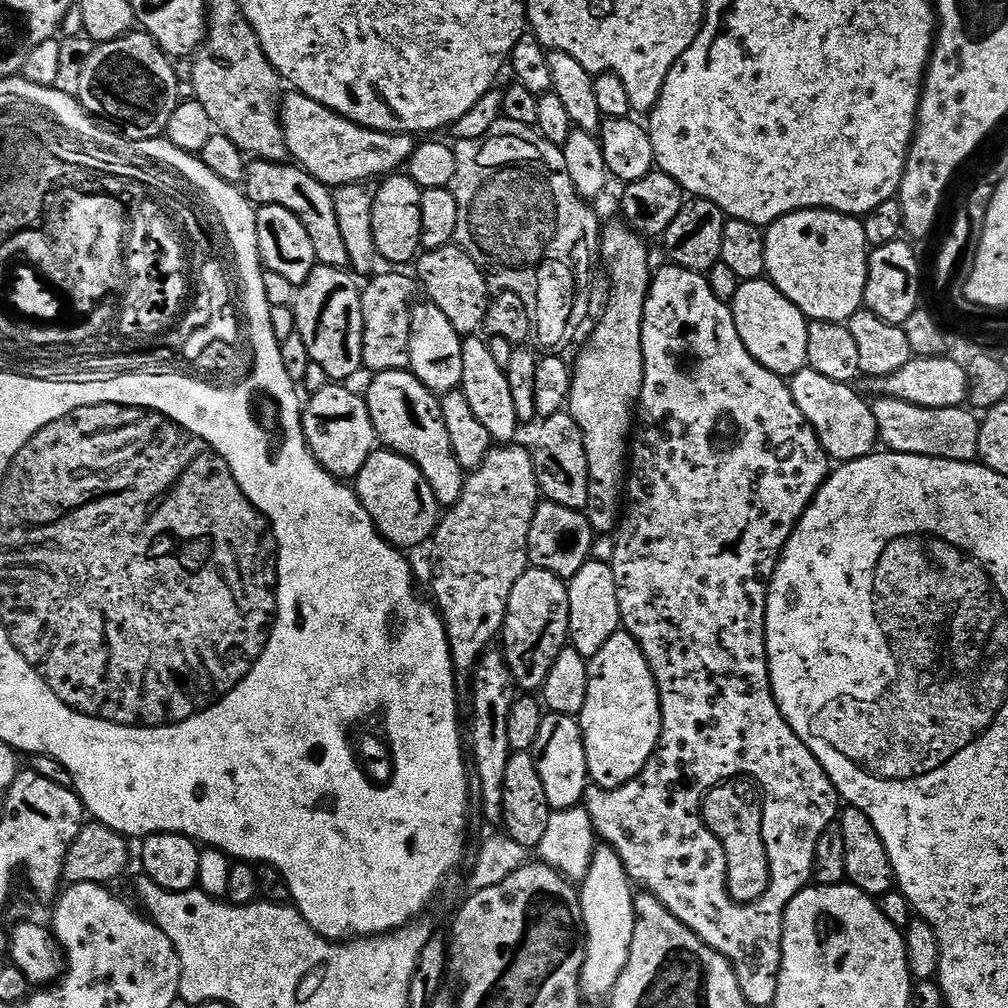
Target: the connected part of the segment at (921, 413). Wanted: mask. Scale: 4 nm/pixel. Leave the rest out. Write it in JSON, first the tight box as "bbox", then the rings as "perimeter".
{"bbox":[871,395,981,463],"perimeter":[[[881,395],[875,398],[871,403],[872,413],[878,426],[879,441],[885,449],[968,463],[973,463],[979,457],[981,421],[971,409],[956,408],[958,406],[926,408],[893,396]]]}

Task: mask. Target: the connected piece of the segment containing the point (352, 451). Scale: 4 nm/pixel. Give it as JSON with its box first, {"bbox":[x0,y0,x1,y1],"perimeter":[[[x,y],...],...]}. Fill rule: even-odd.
{"bbox":[302,382,378,482],"perimeter":[[[329,382],[322,390],[307,397],[302,408],[302,423],[304,441],[312,456],[341,482],[351,481],[360,473],[378,444],[367,399],[340,382]]]}

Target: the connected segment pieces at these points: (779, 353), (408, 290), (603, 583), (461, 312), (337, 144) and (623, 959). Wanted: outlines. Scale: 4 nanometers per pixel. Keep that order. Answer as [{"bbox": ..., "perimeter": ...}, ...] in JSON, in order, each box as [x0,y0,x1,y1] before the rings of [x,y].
[{"bbox":[730,278,810,378],"perimeter":[[[764,278],[745,280],[741,283],[738,294],[730,301],[730,305],[733,314],[741,321],[749,320],[752,324],[760,324],[756,332],[752,332],[750,325],[741,323],[738,335],[749,351],[758,357],[762,366],[783,378],[790,378],[795,372],[800,372],[806,367],[806,338],[810,321],[800,313],[798,306],[794,306],[794,302],[783,296],[775,284]]]},{"bbox":[362,270,418,373],"perimeter":[[[384,270],[381,276],[373,275],[367,285],[363,285],[362,322],[364,323],[364,345],[362,358],[364,368],[369,373],[405,370],[410,365],[410,322],[412,305],[418,296],[418,284],[411,275],[403,276],[400,270]]]},{"bbox":[567,558,622,658],"perimeter":[[[589,558],[586,566],[582,566],[582,570],[578,570],[578,574],[574,574],[574,578],[567,581],[570,604],[568,638],[571,648],[585,658],[598,654],[598,650],[602,650],[602,646],[606,646],[606,642],[610,642],[612,635],[621,631],[622,628],[620,607],[618,606],[618,586],[614,582],[614,570],[611,563],[604,561],[603,564],[602,561],[596,559]]]},{"bbox":[415,242,490,337],"perimeter":[[[456,242],[441,248],[429,248],[421,251],[415,261],[415,275],[419,287],[427,299],[450,321],[450,326],[460,333],[461,337],[479,333],[484,327],[484,319],[490,303],[489,277],[481,265],[460,247]]]},{"bbox":[282,90,417,189],"perimeter":[[[295,90],[289,93],[282,100],[282,123],[291,159],[314,179],[333,189],[359,180],[372,182],[387,177],[403,169],[416,149],[417,141],[411,135],[399,130],[390,133],[363,128],[314,102],[314,98]]]},{"bbox":[579,847,636,1001],"perimeter":[[[610,847],[595,849],[589,872],[579,885],[580,905],[585,930],[585,952],[580,971],[581,995],[589,1001],[609,997],[612,987],[629,961],[630,943],[634,936],[636,902],[634,885],[622,866],[622,858]]]}]

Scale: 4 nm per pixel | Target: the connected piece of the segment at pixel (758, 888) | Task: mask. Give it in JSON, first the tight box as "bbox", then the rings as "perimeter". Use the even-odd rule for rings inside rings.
{"bbox":[702,778,771,904],"perimeter":[[[748,778],[725,780],[711,788],[702,805],[704,826],[722,848],[728,844],[728,893],[740,904],[762,898],[771,882],[765,844],[766,809],[757,785]]]}

